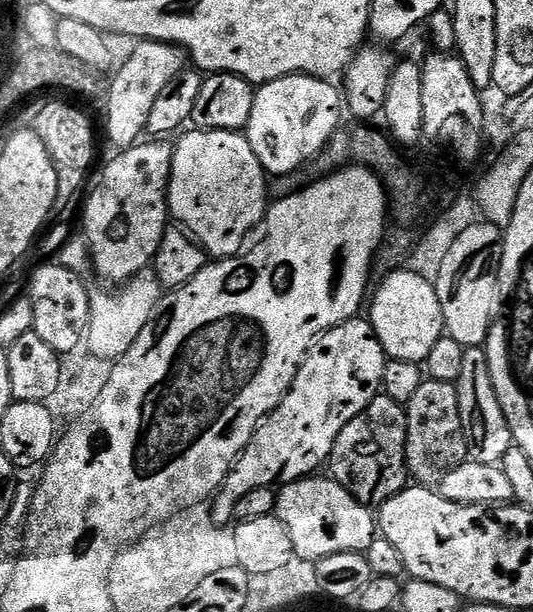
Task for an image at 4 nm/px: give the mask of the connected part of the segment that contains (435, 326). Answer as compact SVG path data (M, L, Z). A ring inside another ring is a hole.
M393 270L383 277L379 281L380 289L377 290L376 297L373 300L371 297L372 329L378 342L382 342L385 357L420 364L430 354L434 342L445 335L442 306L438 302L433 281L422 278L411 270L399 271Z

